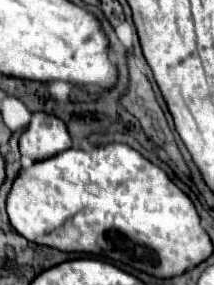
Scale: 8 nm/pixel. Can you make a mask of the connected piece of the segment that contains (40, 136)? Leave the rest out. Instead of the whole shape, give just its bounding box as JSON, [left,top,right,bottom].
[20,111,72,168]

